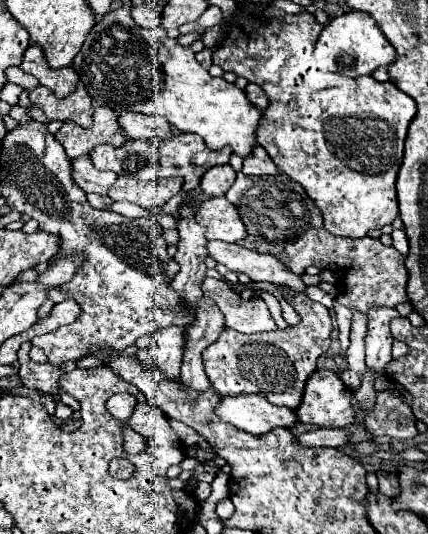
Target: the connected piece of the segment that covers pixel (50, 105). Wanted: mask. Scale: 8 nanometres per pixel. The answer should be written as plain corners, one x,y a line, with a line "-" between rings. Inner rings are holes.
39,85
29,93
33,105
37,105
49,121
73,121
79,127
91,127
93,101
87,95
85,87
75,89
69,97
57,99
47,87

